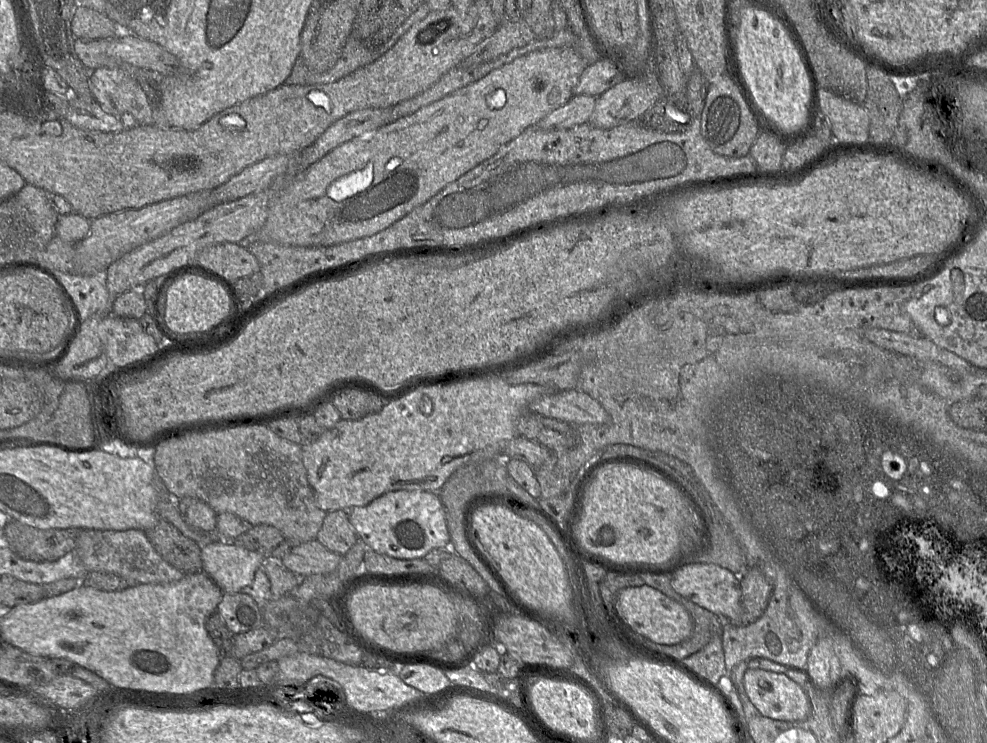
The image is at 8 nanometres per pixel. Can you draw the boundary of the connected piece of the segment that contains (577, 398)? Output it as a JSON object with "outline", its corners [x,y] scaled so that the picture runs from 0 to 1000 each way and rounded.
{"outline":[[[585,522],[551,532],[536,545],[536,553],[575,571],[611,571],[616,556],[607,541]]]}

